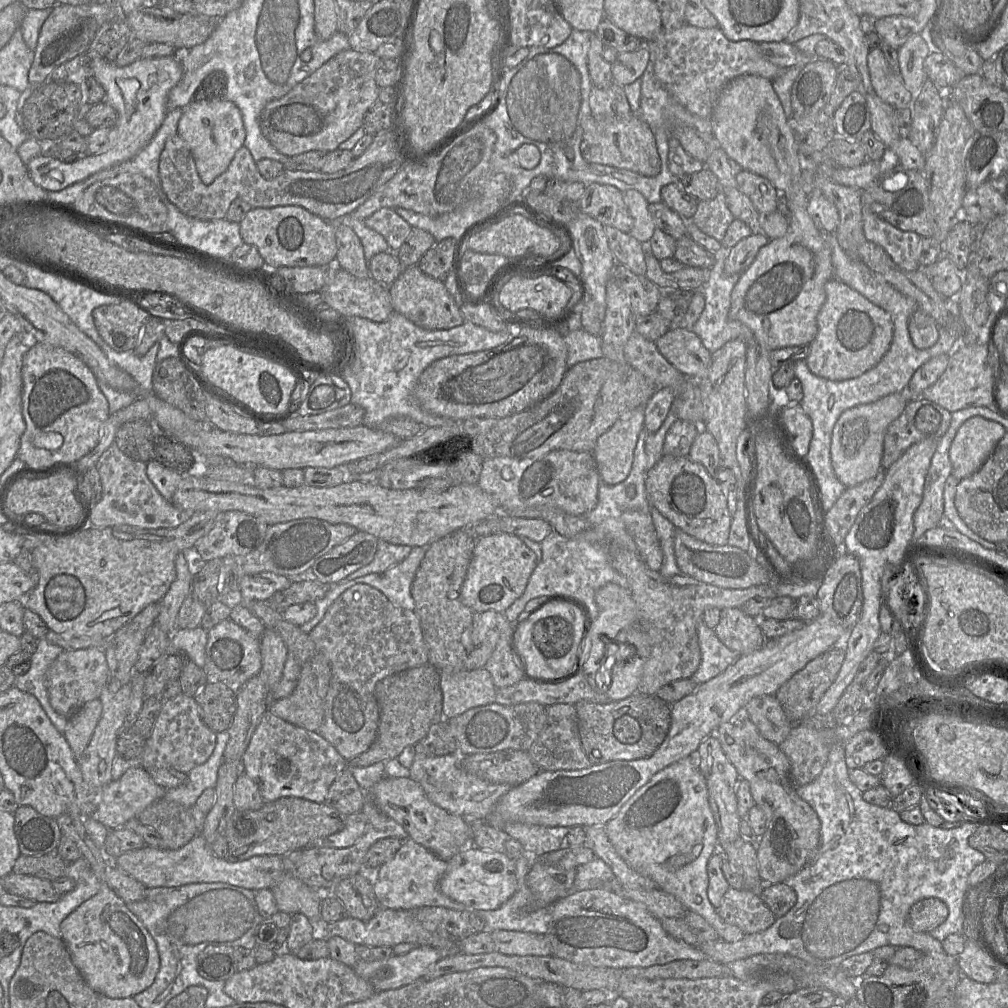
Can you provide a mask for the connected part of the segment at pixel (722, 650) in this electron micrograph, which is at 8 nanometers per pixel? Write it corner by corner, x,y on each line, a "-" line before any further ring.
703,620
697,626
697,635
701,661
690,678
701,684
725,671
737,660
739,654
724,645
714,629
709,628

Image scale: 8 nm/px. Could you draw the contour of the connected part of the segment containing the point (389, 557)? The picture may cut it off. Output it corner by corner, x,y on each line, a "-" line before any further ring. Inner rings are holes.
378,539
377,550
373,560
369,564
354,571
340,582
354,580
371,573
384,572
390,567
402,562
409,555
411,550
412,547
409,545
397,545

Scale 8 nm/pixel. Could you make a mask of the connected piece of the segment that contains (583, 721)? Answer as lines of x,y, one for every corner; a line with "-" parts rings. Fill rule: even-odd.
635,693
621,700
574,704
582,748
592,764
650,757
665,740
671,723
671,705
655,695

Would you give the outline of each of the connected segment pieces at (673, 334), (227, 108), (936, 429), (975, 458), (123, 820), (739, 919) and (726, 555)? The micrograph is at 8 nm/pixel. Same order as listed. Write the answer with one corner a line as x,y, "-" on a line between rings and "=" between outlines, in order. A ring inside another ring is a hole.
671,327
655,344
667,361
691,379
708,375
711,352
692,329
=
222,97
190,102
181,109
182,116
178,123
178,134
188,144
202,182
209,185
228,168
235,153
244,145
246,131
242,113
235,103
=
915,398
908,402
902,414
888,426
885,432
882,469
888,470
913,444
928,438
941,439
950,426
951,414
939,404
924,398
=
981,416
965,421
950,446
952,475
961,481
979,470
1006,431
1001,424
=
131,764
126,772
117,780
112,780
103,789
96,810
92,816
107,829
114,830
125,827
151,803
164,797
166,789
156,784
140,764
=
731,887
724,894
717,914
723,921
740,928
745,935
762,932
776,921
761,895
=
676,528
674,536
676,562
681,573
722,588
749,588
772,582
772,576
747,551
729,544
715,546
698,540

